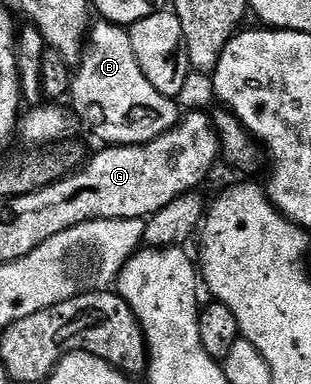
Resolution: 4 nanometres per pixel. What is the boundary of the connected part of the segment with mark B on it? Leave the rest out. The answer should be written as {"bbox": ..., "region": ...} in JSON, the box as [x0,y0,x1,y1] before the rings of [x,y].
{"bbox":[70,23,179,145],"region":[[[98,23],[90,25],[83,59],[71,77],[70,107],[76,117],[82,120],[83,116],[92,134],[104,140],[104,145],[153,142],[179,123],[178,103],[149,86],[149,78],[145,78],[133,54],[130,31],[118,24]]]}

